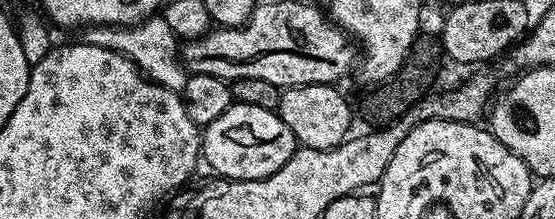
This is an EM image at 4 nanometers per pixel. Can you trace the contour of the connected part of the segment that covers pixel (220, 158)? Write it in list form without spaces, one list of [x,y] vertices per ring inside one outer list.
[[[234,102],[233,106],[223,113],[223,117],[215,117],[209,126],[204,128],[201,140],[201,150],[204,162],[209,162],[209,167],[222,179],[262,179],[271,173],[275,173],[292,157],[299,147],[297,138],[283,125],[283,121],[277,116],[276,110],[268,111],[258,105]]]

